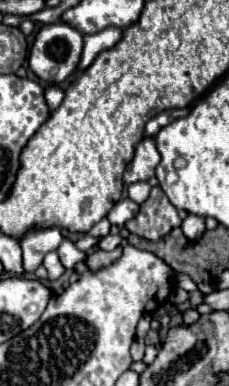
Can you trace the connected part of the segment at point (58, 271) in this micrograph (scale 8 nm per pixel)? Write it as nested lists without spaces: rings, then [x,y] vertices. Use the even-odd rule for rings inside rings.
[[[57,251],[47,253],[42,264],[46,268],[50,280],[58,279],[66,270],[60,262]]]

